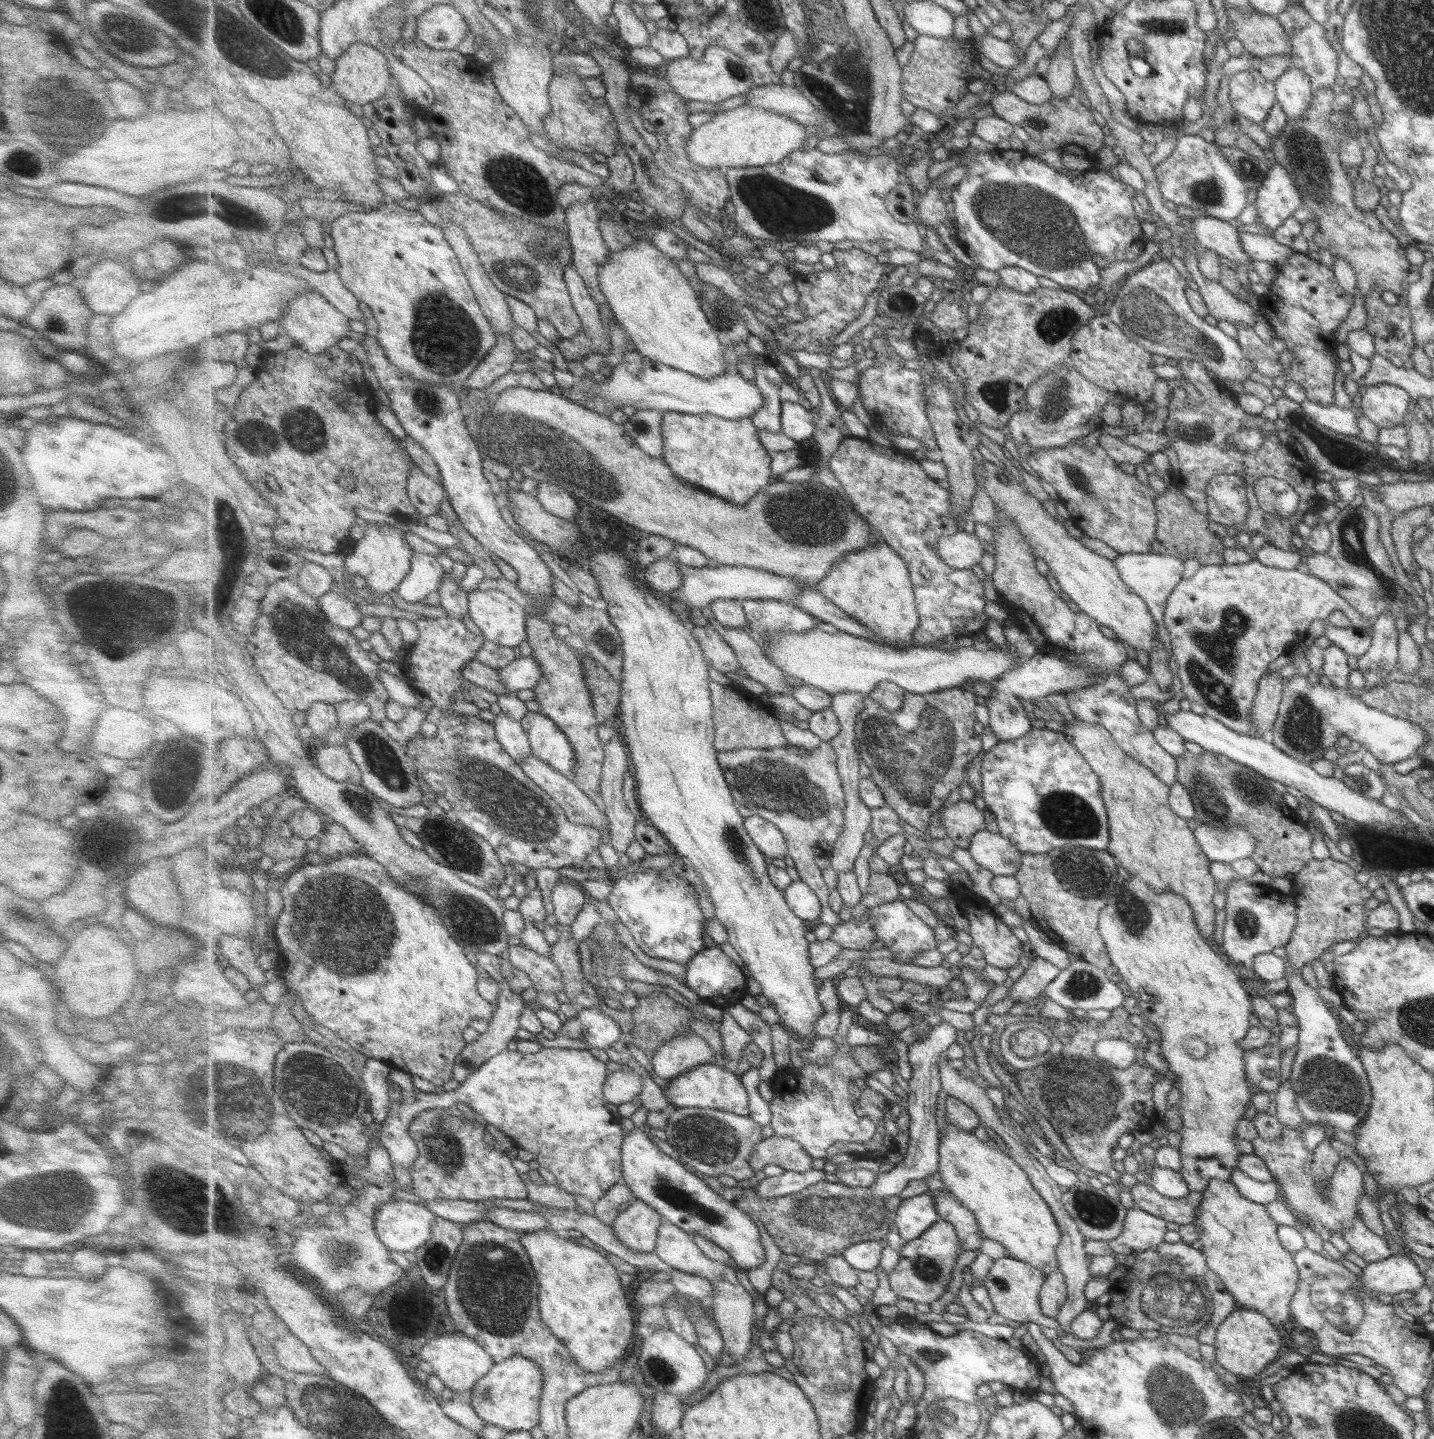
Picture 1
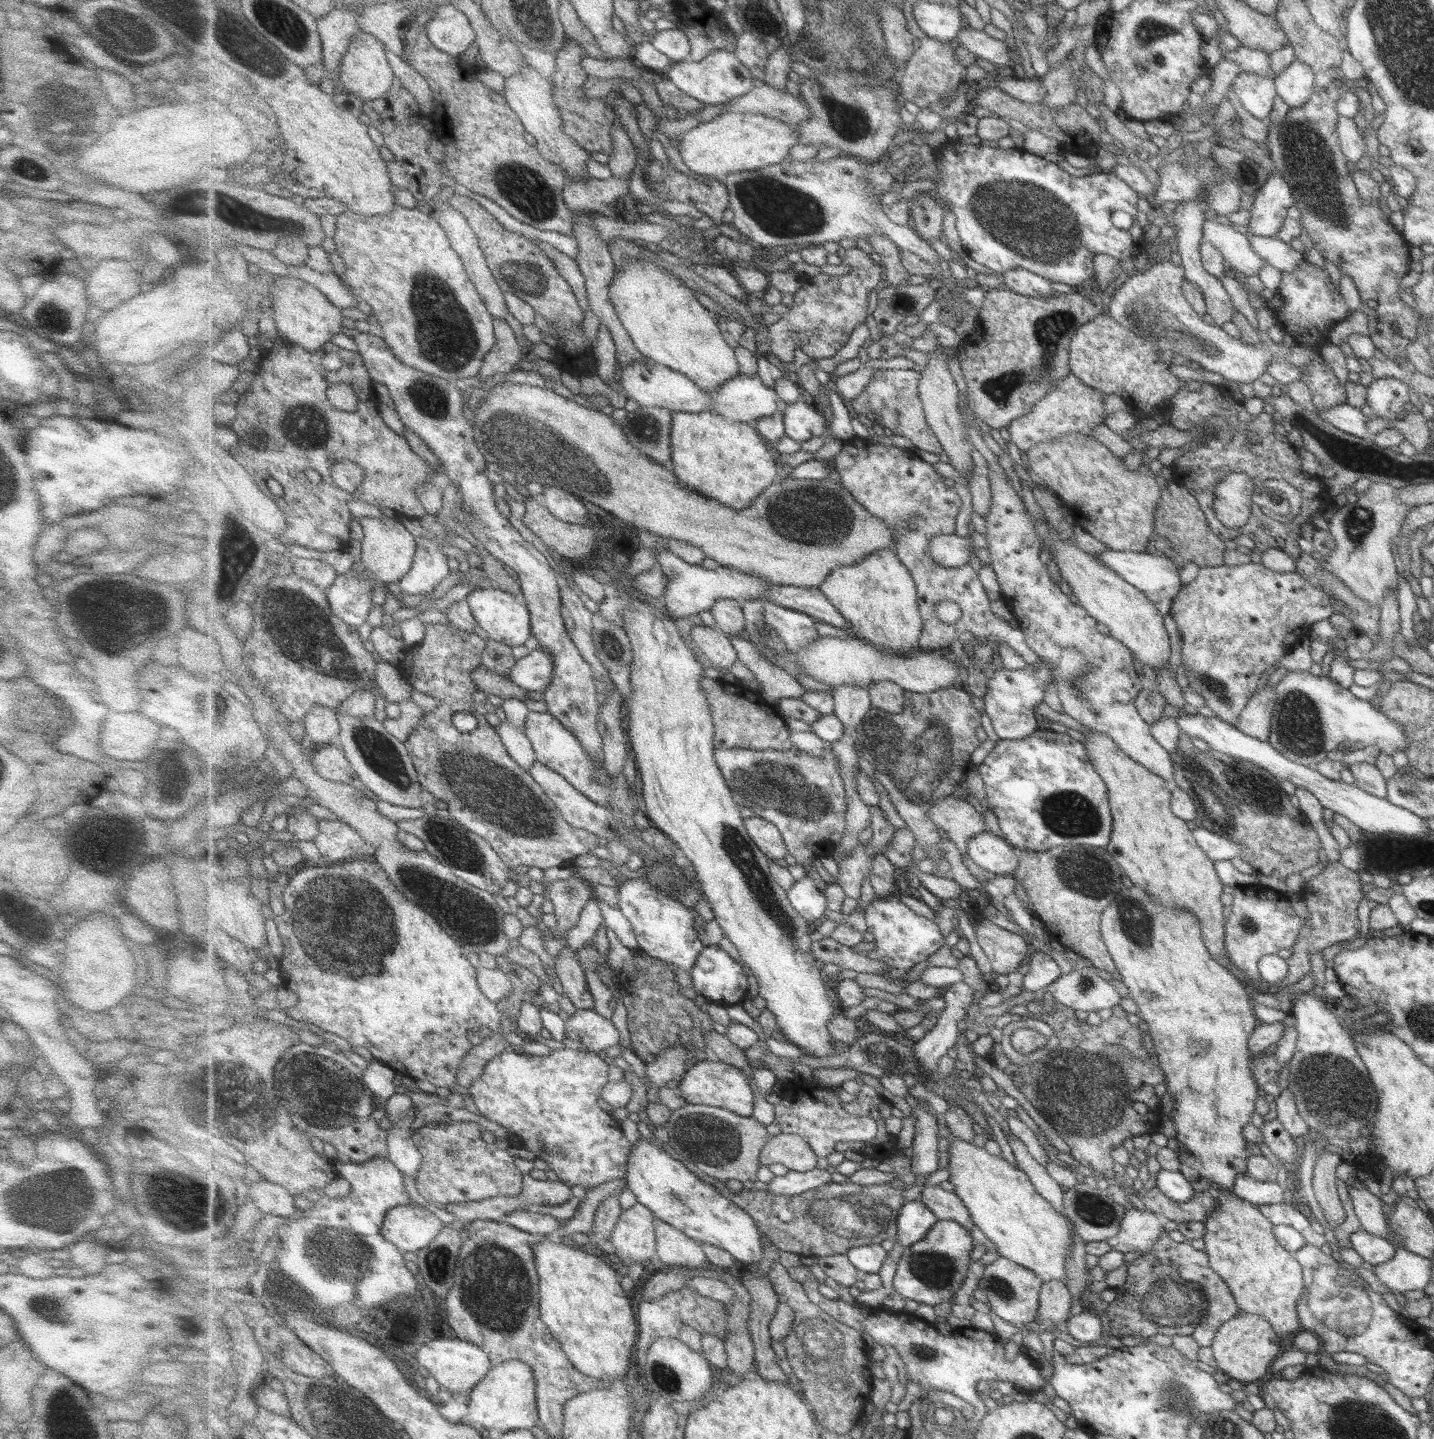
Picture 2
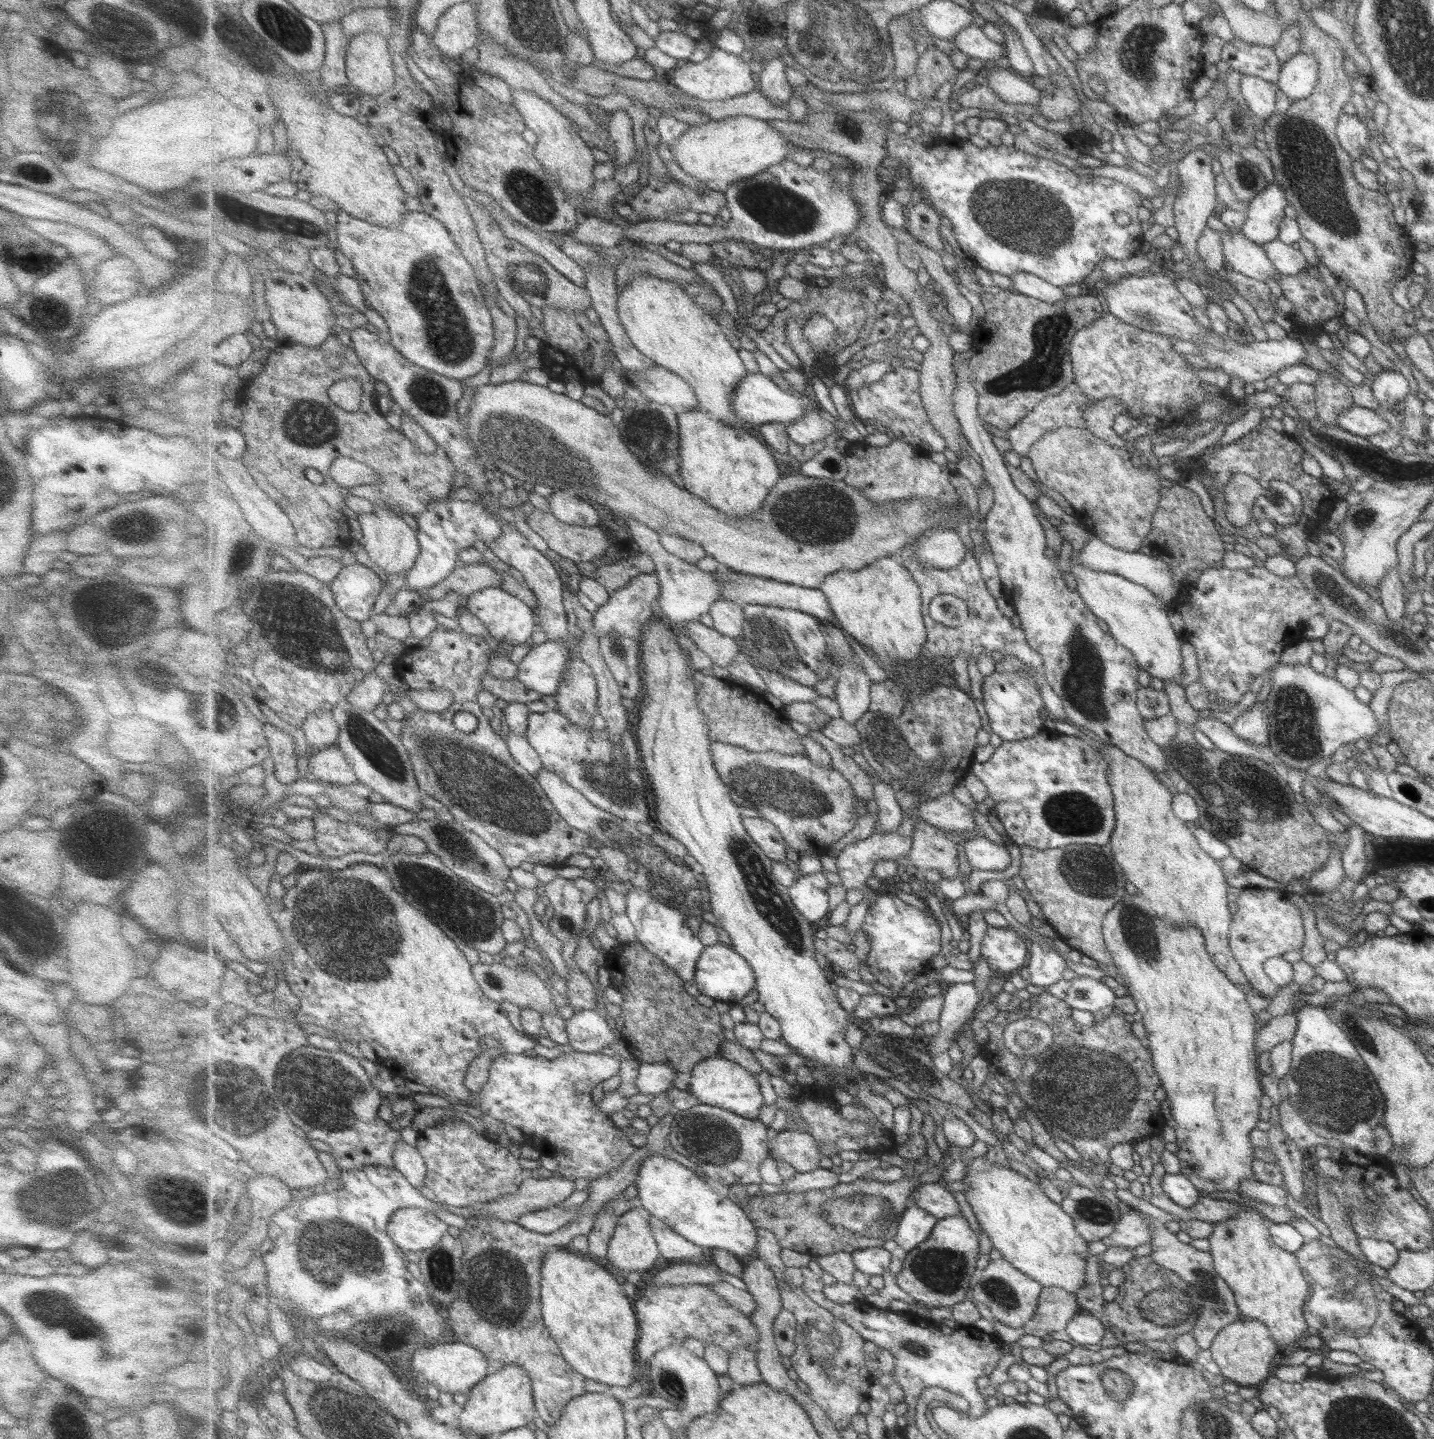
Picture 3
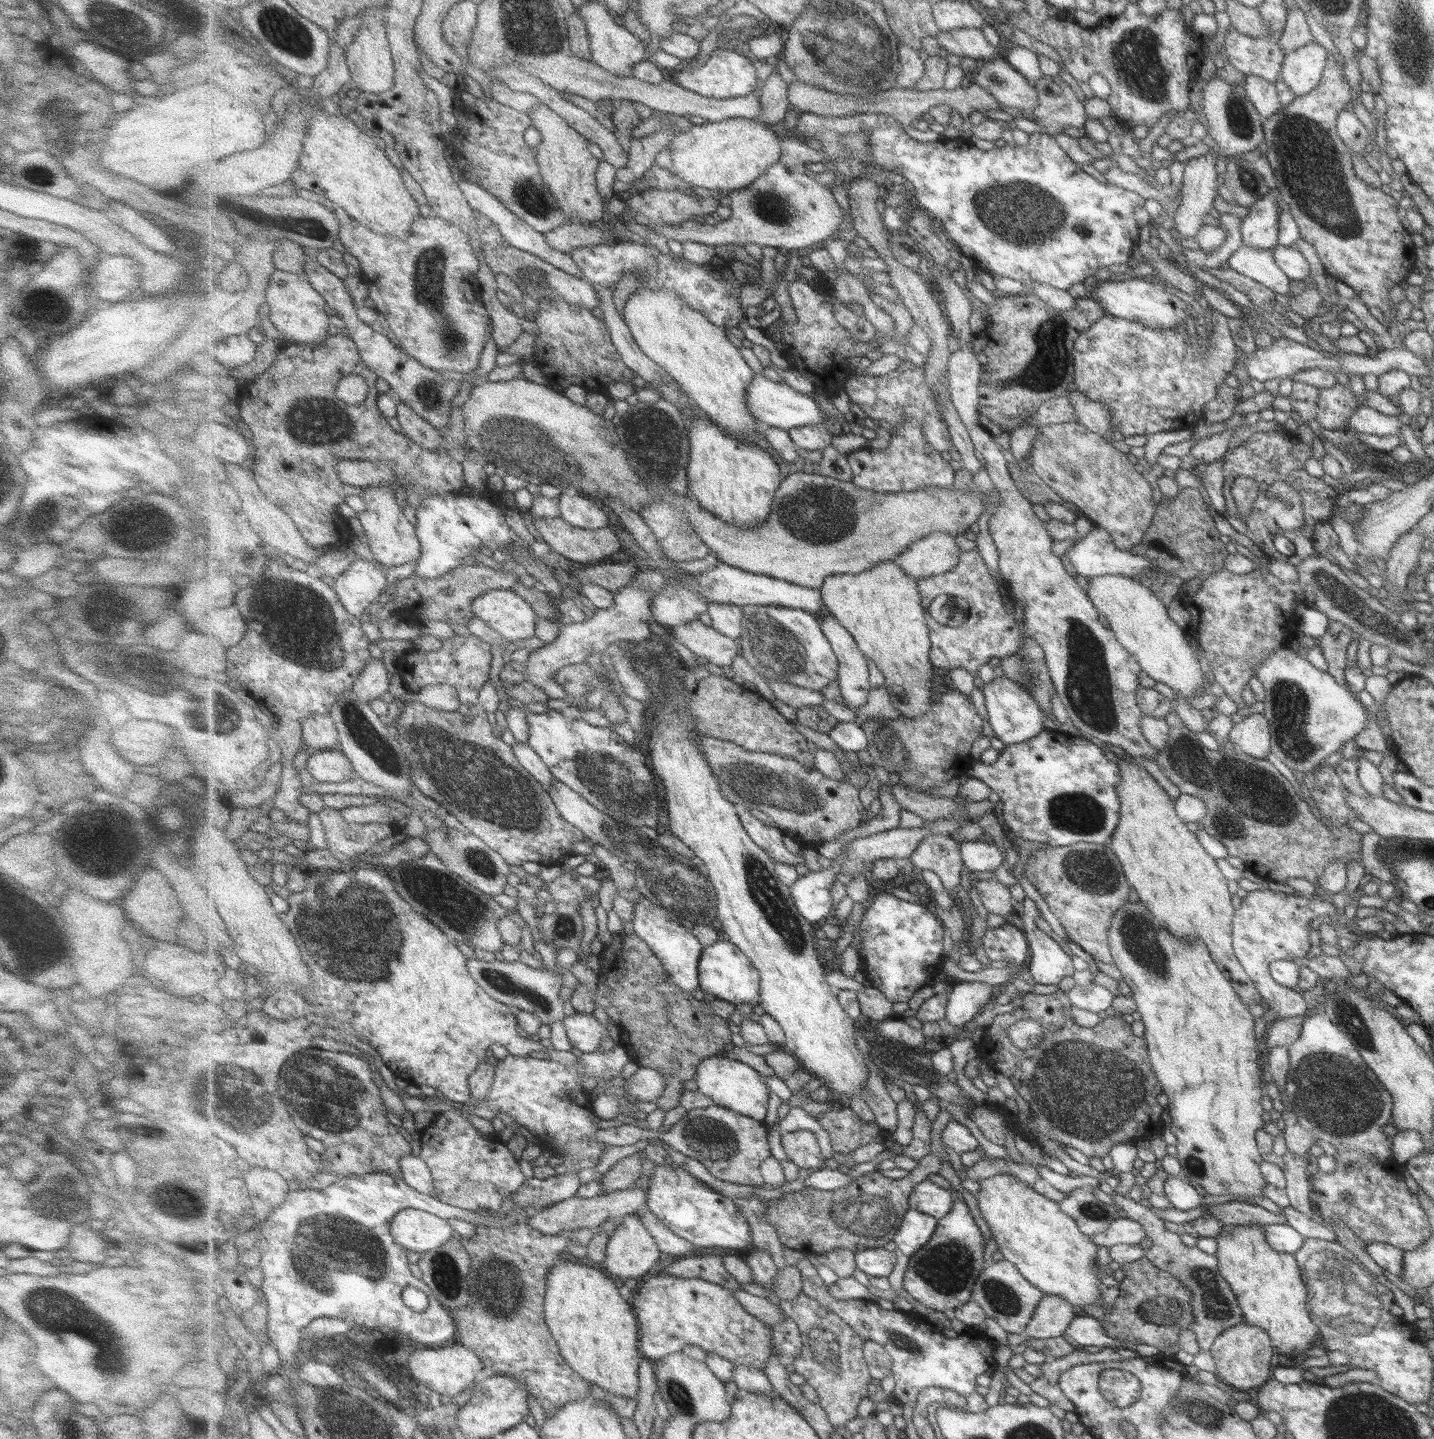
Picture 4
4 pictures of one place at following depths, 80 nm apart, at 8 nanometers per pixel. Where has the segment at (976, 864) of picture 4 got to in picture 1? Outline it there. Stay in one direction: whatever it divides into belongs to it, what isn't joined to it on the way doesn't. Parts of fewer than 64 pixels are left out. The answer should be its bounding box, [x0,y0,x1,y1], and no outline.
[968,830,1022,877]

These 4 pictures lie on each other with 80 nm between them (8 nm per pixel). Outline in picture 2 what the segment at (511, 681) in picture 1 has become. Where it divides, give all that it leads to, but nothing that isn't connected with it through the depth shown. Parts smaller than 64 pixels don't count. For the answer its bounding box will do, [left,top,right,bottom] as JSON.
[509,646,555,693]

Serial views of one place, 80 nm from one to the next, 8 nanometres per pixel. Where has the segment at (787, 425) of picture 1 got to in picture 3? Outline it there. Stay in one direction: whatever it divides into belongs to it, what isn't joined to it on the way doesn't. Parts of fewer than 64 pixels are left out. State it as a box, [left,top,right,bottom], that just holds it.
[787,405,835,446]

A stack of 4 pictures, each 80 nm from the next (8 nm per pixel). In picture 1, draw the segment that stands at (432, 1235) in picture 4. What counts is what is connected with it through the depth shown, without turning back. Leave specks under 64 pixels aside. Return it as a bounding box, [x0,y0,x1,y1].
[375,1200,434,1252]

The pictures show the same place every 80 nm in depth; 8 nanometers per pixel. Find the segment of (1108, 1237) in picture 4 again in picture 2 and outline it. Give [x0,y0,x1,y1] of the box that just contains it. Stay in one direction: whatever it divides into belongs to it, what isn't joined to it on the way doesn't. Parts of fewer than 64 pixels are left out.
[1106,1207,1163,1252]

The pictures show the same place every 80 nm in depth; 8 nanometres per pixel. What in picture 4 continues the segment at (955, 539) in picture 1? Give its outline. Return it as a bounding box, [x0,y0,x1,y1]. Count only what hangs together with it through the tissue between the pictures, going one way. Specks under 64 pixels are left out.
[898,532,961,581]

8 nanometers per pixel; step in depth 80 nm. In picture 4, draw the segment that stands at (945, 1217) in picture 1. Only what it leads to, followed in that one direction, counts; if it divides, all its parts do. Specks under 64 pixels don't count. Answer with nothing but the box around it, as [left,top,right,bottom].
[910,1181,954,1219]

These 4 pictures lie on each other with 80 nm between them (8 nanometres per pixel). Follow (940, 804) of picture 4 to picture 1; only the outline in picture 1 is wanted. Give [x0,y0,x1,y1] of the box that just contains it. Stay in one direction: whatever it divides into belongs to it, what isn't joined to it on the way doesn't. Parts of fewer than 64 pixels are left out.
[939,800,987,848]

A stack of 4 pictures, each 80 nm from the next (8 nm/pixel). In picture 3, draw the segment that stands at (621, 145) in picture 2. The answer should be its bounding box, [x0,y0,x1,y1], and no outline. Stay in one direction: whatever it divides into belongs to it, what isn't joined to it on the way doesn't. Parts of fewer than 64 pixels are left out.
[608,110,636,167]

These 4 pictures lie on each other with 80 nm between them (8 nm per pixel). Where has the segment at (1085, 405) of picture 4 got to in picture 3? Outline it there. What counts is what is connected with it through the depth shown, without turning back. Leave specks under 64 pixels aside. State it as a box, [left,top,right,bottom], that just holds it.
[1083,397,1125,448]

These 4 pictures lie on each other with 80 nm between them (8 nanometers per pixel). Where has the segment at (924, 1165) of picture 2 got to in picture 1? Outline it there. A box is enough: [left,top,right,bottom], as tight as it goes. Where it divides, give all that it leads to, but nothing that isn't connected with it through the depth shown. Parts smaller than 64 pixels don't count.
[870,1022,957,1198]

